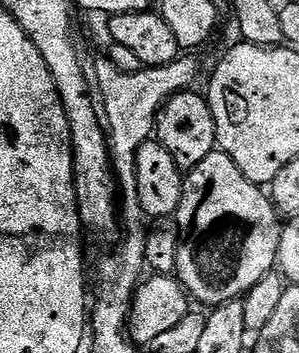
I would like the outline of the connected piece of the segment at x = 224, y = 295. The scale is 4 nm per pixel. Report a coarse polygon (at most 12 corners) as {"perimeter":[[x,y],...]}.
{"perimeter":[[216,151],[183,178],[175,273],[224,305],[276,268],[270,196]]}

